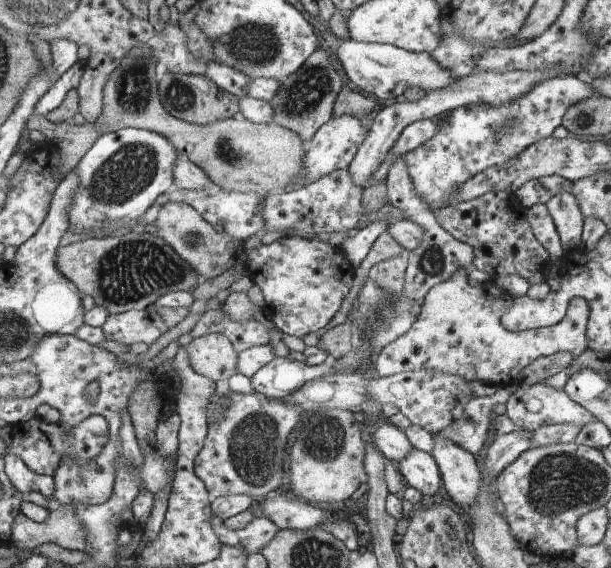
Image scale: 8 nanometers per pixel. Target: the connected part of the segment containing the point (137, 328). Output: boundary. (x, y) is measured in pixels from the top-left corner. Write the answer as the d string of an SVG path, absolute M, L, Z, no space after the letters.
M152 308L129 310L120 314L109 314L102 325L105 338L117 343L147 343L149 346L156 338L169 329L160 315Z

